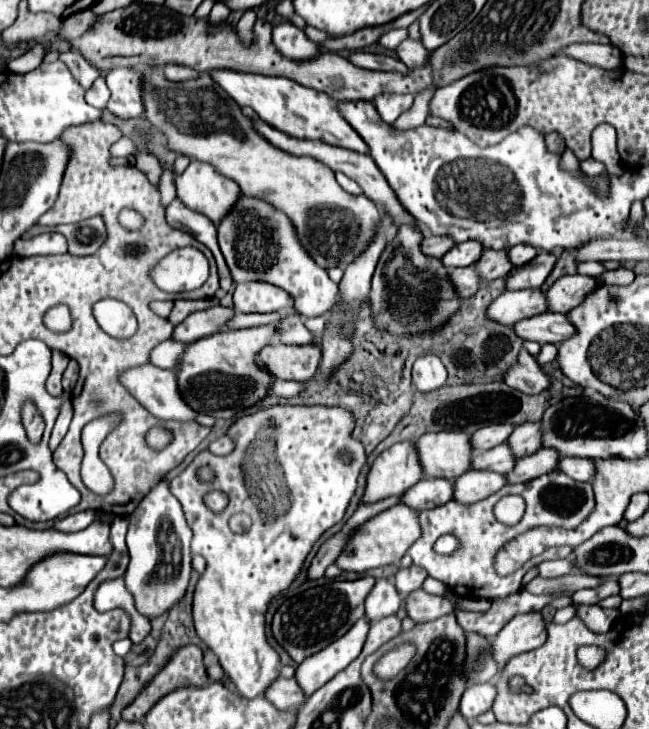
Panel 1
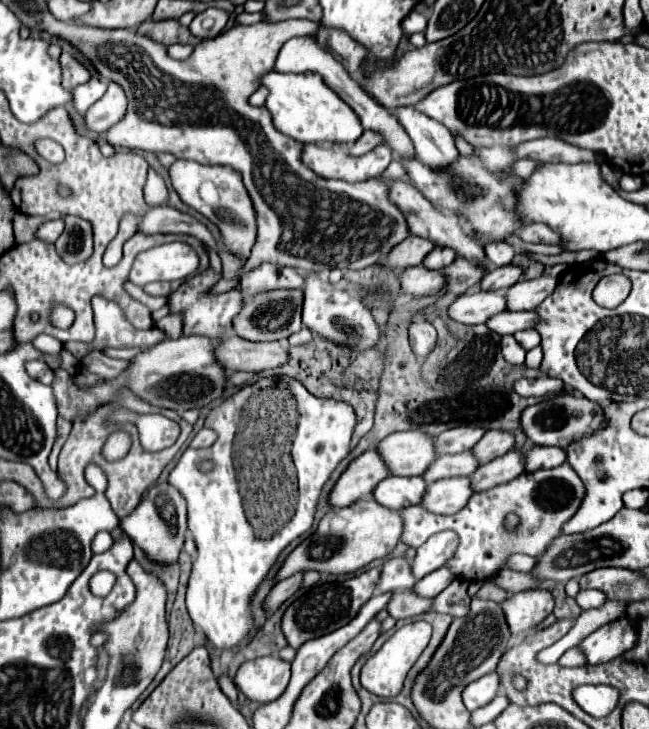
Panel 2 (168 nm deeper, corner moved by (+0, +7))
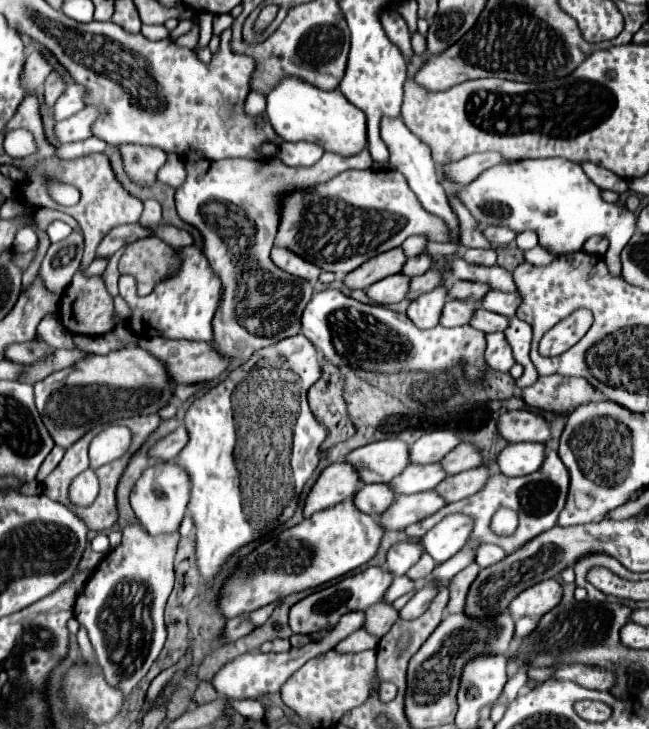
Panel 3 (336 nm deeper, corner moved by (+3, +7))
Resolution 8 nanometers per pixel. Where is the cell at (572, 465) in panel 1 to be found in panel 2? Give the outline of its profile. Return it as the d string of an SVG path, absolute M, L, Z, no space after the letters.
M529 446L527 450L523 450L525 472L535 472L541 468L555 468L555 466L561 466L565 460L567 460L567 454L559 448Z

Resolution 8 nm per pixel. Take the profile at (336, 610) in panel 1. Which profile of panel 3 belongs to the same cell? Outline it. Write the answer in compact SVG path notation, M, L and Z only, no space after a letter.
M370 566L370 568L366 568L366 570L358 572L358 574L346 576L344 580L340 580L340 582L336 582L332 586L326 586L322 590L316 590L314 594L306 596L304 600L296 602L290 608L290 628L292 628L294 634L330 632L346 612L366 610L372 604L380 602L384 598L384 592L388 590L390 582L392 582L392 574L384 572L378 566Z

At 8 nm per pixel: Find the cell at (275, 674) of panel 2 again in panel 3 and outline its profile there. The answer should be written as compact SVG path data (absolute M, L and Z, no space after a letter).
M350 612L346 614L338 626L334 630L330 630L320 642L312 642L308 646L302 646L302 648L292 648L290 652L284 652L284 654L264 654L264 652L254 652L254 654L242 654L238 658L234 658L232 662L228 662L224 668L220 668L220 672L214 676L212 684L218 692L224 692L230 700L236 700L236 698L252 698L252 700L258 700L266 694L274 694L274 692L280 692L282 684L302 666L306 664L312 656L320 656L328 650L332 650L340 640L344 640L346 636L350 636L352 632L360 630L364 624L364 612Z

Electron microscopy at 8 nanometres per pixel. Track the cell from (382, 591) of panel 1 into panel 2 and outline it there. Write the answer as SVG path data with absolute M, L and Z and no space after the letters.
M391 558L383 564L383 570L381 570L381 580L377 584L377 594L383 594L383 592L393 592L397 586L399 588L413 588L415 584L415 576L411 572L411 566L405 558Z

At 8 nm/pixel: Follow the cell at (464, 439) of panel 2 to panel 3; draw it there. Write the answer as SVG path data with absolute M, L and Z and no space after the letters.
M432 430L416 440L410 448L410 460L416 464L440 462L452 448L460 444L460 438L448 430Z

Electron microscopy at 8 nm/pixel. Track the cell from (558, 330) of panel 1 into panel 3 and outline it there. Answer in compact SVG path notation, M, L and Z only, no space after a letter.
M480 308L480 310L476 312L476 316L470 320L470 324L472 324L476 330L482 330L484 334L490 334L490 332L504 332L504 330L508 328L508 318Z

